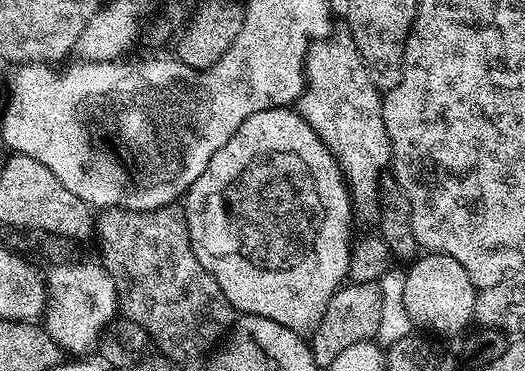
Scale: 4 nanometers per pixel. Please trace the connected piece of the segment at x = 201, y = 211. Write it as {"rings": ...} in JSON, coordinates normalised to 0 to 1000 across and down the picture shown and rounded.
{"rings":[[[558,288],[495,296],[495,307],[480,307],[480,318],[463,329],[457,350],[450,350],[450,361],[442,361],[442,372],[434,372],[434,383],[427,383],[427,394],[419,394],[411,415],[404,415],[404,437],[396,437],[389,469],[381,469],[373,491],[366,491],[350,531],[350,558],[366,674],[373,695],[381,695],[381,717],[389,717],[389,728],[396,728],[404,749],[411,749],[411,771],[427,782],[427,803],[434,803],[440,833],[455,844],[510,857],[530,871],[535,863],[600,863],[606,873],[613,836],[632,803],[632,792],[642,787],[661,752],[670,639],[676,633],[674,593],[678,596],[667,509],[659,501],[659,477],[651,472],[651,450],[644,431],[629,412],[619,383],[606,369],[602,350],[594,350],[594,340],[587,340],[583,321]]]}

